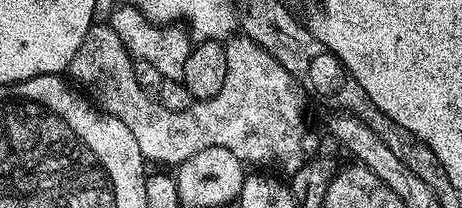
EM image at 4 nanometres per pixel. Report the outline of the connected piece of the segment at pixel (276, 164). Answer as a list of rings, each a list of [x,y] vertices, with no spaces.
[[[95,22],[91,25],[87,30],[87,38],[83,38],[79,50],[75,50],[75,58],[69,64],[67,72],[68,75],[73,75],[72,83],[84,89],[96,107],[108,116],[119,118],[119,122],[123,122],[123,126],[131,130],[131,135],[135,137],[135,142],[139,142],[139,150],[146,161],[158,160],[161,164],[179,166],[187,158],[191,158],[191,154],[199,154],[199,150],[222,148],[231,150],[231,154],[235,154],[235,158],[239,158],[246,165],[266,164],[264,167],[269,170],[282,168],[286,174],[296,172],[303,163],[300,139],[307,131],[307,125],[301,117],[301,106],[297,102],[298,89],[291,83],[289,71],[271,54],[267,54],[267,50],[258,46],[250,36],[234,35],[225,44],[225,49],[227,50],[227,78],[223,78],[223,90],[219,90],[215,98],[196,101],[182,112],[167,110],[160,100],[150,93],[149,97],[141,89],[140,82],[133,77],[133,67],[135,67],[133,57],[123,46],[119,34],[115,34],[115,30],[107,22]]]

